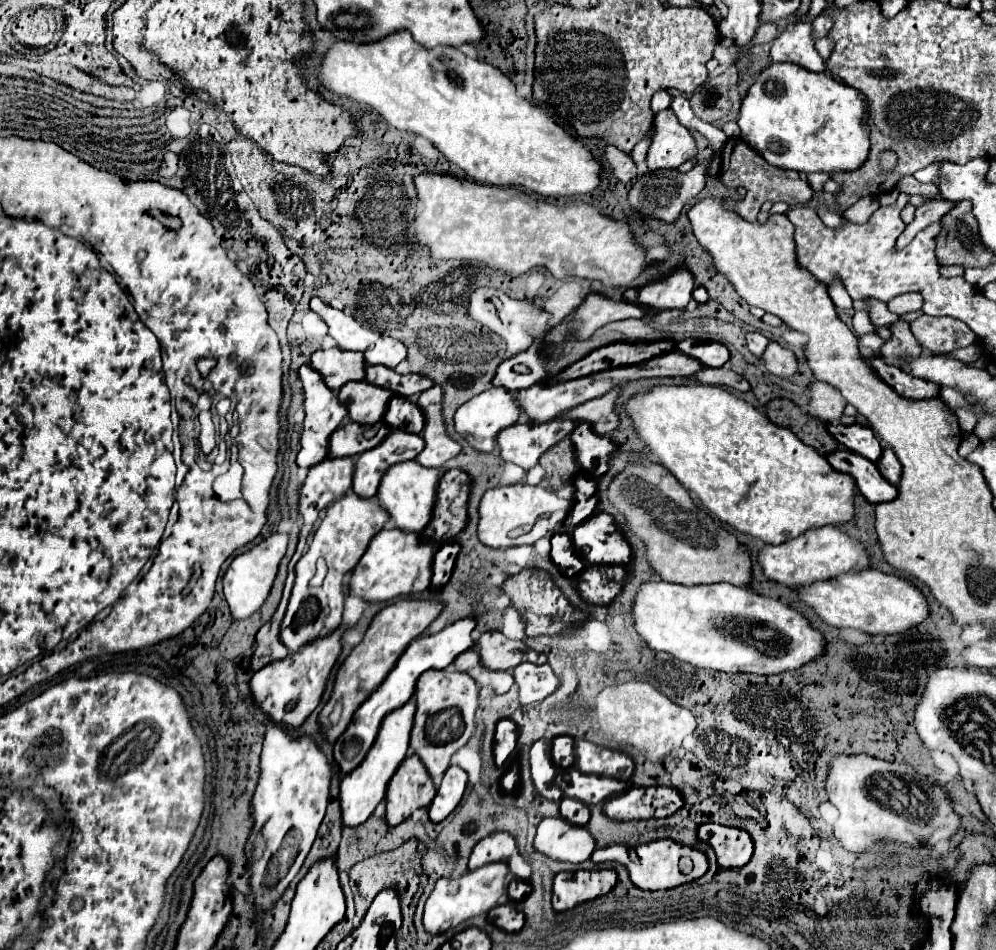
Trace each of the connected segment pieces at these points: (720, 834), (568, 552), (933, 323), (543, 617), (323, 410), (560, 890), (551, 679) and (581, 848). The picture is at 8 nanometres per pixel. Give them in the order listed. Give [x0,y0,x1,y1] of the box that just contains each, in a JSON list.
[[698,824,754,868],[552,534,586,576],[910,314,976,354],[504,570,588,636],[296,364,346,468],[552,870,618,910],[514,662,560,704],[534,818,596,862]]

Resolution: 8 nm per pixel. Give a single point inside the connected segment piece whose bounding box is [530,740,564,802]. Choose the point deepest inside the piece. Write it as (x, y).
(543, 770)

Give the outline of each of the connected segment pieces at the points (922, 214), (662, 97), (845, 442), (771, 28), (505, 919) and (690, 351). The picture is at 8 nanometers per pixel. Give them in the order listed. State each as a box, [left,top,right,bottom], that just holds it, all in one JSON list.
[[896,198,956,248],[651,90,672,114],[826,422,882,462],[748,23,777,48],[494,902,524,932],[676,338,730,368]]

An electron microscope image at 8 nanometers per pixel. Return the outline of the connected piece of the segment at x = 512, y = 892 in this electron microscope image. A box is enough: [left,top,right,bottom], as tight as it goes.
[507,879,531,902]

